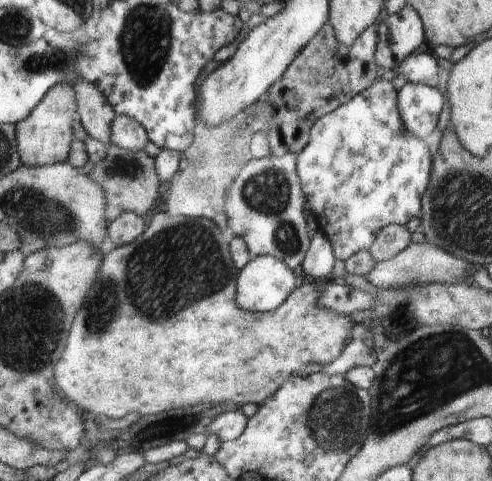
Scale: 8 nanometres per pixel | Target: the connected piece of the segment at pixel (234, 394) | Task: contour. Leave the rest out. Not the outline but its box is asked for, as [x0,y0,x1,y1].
[53,211,354,419]

